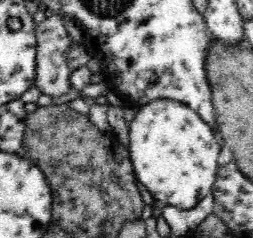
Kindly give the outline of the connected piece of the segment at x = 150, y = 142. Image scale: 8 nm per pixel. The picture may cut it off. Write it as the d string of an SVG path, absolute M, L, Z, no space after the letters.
M161 98L139 107L135 117L130 118L128 122L129 143L126 147L128 148L128 157L130 158L131 164L133 164L134 175L136 180L145 187L155 201L163 207L169 205L181 209L191 209L192 207L195 207L201 199L208 195L212 195L213 184L218 169L220 168L219 163L217 163L217 157L219 157L219 151L221 151L222 141L217 135L213 134L213 130L211 130L209 124L207 124L205 120L201 120L199 114L195 113L191 108L189 108L189 106L181 104L181 102Z

